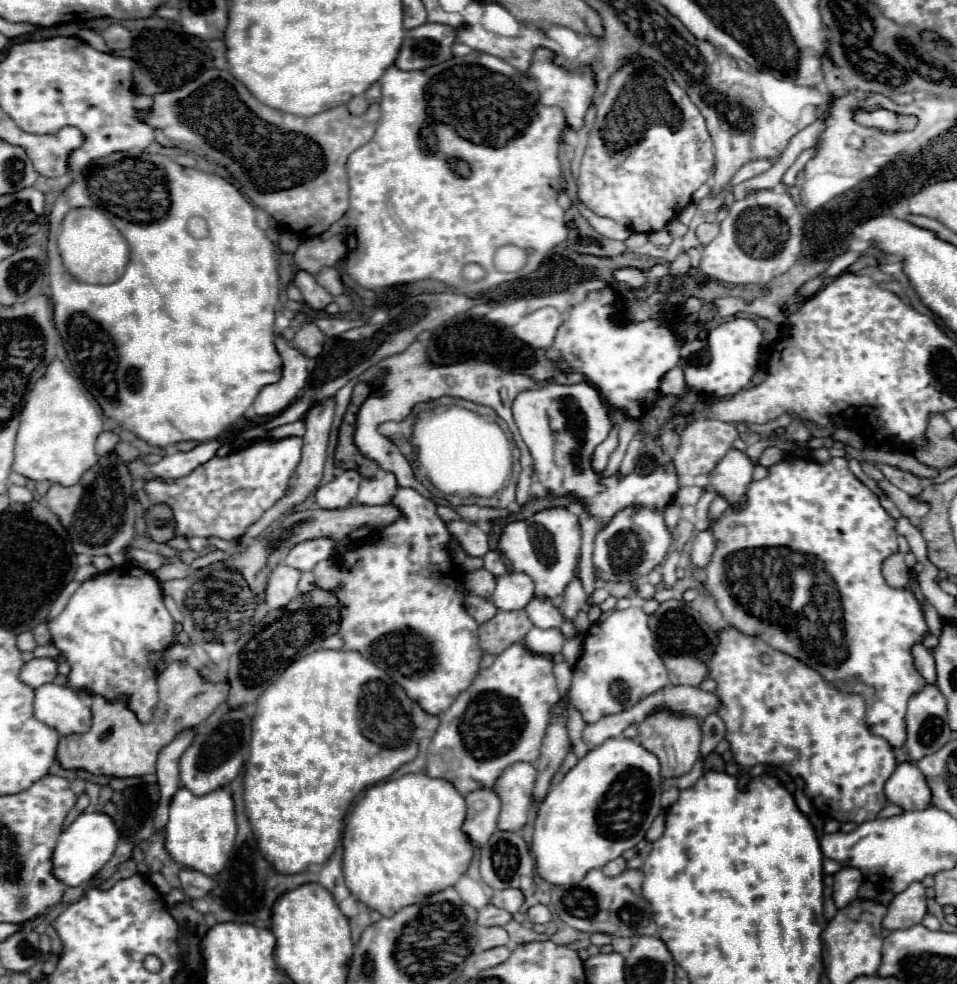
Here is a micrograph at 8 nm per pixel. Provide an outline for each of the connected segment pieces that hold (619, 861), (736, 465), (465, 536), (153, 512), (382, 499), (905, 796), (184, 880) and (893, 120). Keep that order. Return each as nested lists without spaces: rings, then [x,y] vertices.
[[[615,858],[615,860],[607,862],[607,864],[601,868],[601,872],[603,872],[603,874],[607,874],[607,876],[619,876],[625,868],[627,868],[625,860],[623,860],[623,858]]]
[[[729,448],[709,472],[709,486],[729,502],[739,502],[739,498],[743,498],[743,490],[747,490],[747,484],[751,482],[751,476],[751,458],[737,448]]]
[[[453,520],[453,522],[447,522],[447,530],[457,530],[455,540],[467,550],[469,556],[483,556],[489,550],[487,534],[479,532],[479,528],[473,522]]]
[[[153,504],[143,512],[145,536],[157,544],[167,544],[177,536],[173,510],[169,504]]]
[[[385,472],[381,478],[369,478],[361,482],[357,492],[357,502],[363,504],[387,504],[397,492],[397,480],[391,472]]]
[[[899,764],[885,784],[885,798],[903,810],[923,810],[931,804],[931,790],[915,764]]]
[[[181,867],[179,879],[183,891],[192,900],[203,898],[211,890],[211,886],[215,886],[215,880],[213,878],[205,876],[203,872],[191,870],[191,868]]]
[[[885,108],[875,110],[853,110],[853,120],[867,128],[877,128],[881,132],[911,132],[917,126],[917,118],[909,114],[897,114]]]

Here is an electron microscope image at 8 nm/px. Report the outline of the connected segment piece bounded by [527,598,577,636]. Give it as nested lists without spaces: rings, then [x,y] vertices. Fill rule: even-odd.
[[[533,598],[529,604],[527,604],[527,614],[531,618],[531,622],[537,626],[537,628],[559,628],[563,630],[565,636],[571,636],[571,634],[577,634],[575,626],[565,620],[561,616],[561,612],[551,604],[551,600],[539,600],[539,598]]]

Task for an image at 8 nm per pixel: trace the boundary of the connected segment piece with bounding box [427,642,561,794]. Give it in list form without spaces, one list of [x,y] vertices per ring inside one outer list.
[[[511,644],[489,668],[477,674],[475,682],[459,694],[453,706],[441,716],[441,724],[427,752],[427,774],[447,778],[461,794],[477,788],[491,788],[507,766],[515,762],[535,762],[539,758],[545,730],[551,724],[551,710],[559,700],[551,658],[531,654],[523,644]]]

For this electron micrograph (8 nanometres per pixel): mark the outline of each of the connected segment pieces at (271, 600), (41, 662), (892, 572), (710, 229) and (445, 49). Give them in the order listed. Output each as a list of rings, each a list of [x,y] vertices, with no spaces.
[[[279,564],[271,574],[269,574],[269,584],[267,584],[267,606],[271,610],[287,606],[291,598],[297,596],[297,582],[301,578],[301,572],[297,568],[291,568],[287,564]]]
[[[33,658],[21,670],[21,680],[33,688],[39,688],[47,682],[53,682],[57,674],[57,660],[55,658]]]
[[[901,552],[889,556],[883,562],[883,576],[885,576],[887,584],[893,586],[893,588],[907,588],[909,576],[907,576],[907,566],[905,566],[905,560],[903,560]]]
[[[701,224],[697,228],[697,238],[705,246],[707,242],[711,242],[711,238],[715,238],[717,232],[719,232],[719,224]]]
[[[421,24],[405,32],[405,40],[395,62],[401,70],[425,70],[453,58],[451,46],[455,30],[445,24]]]

